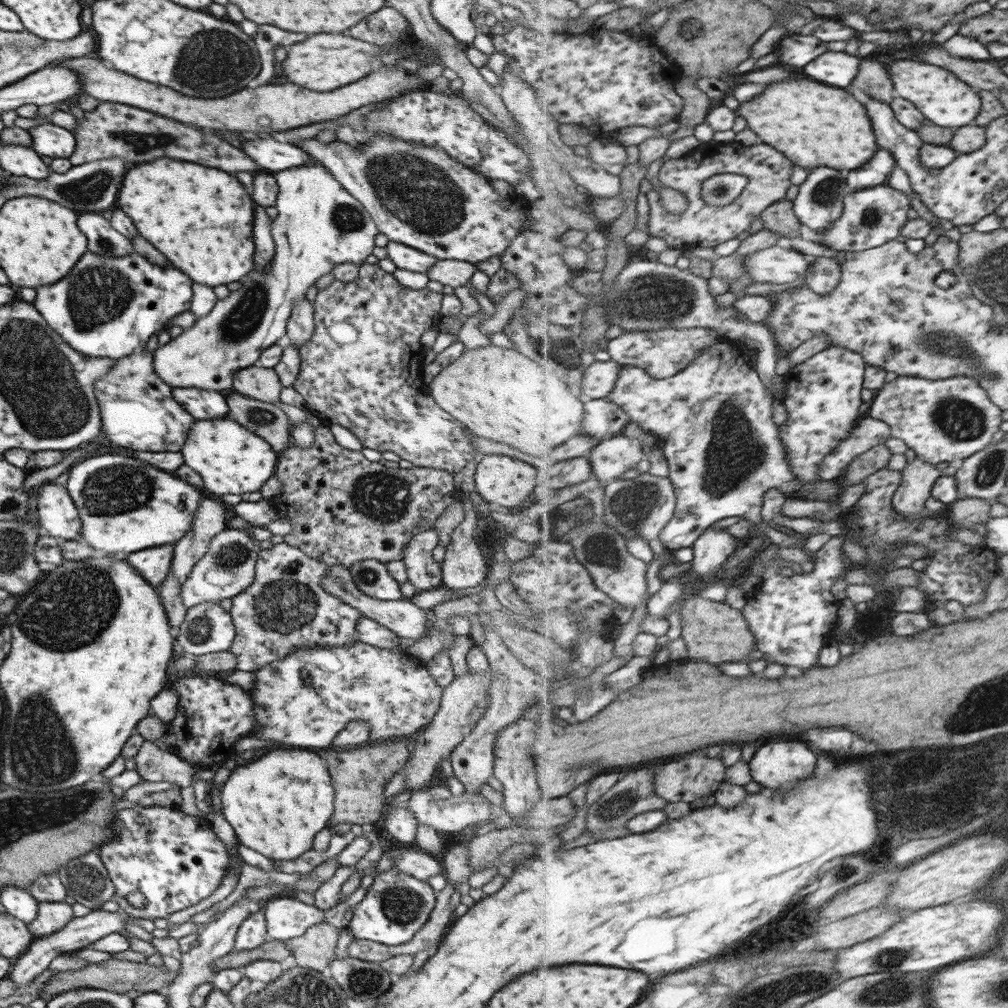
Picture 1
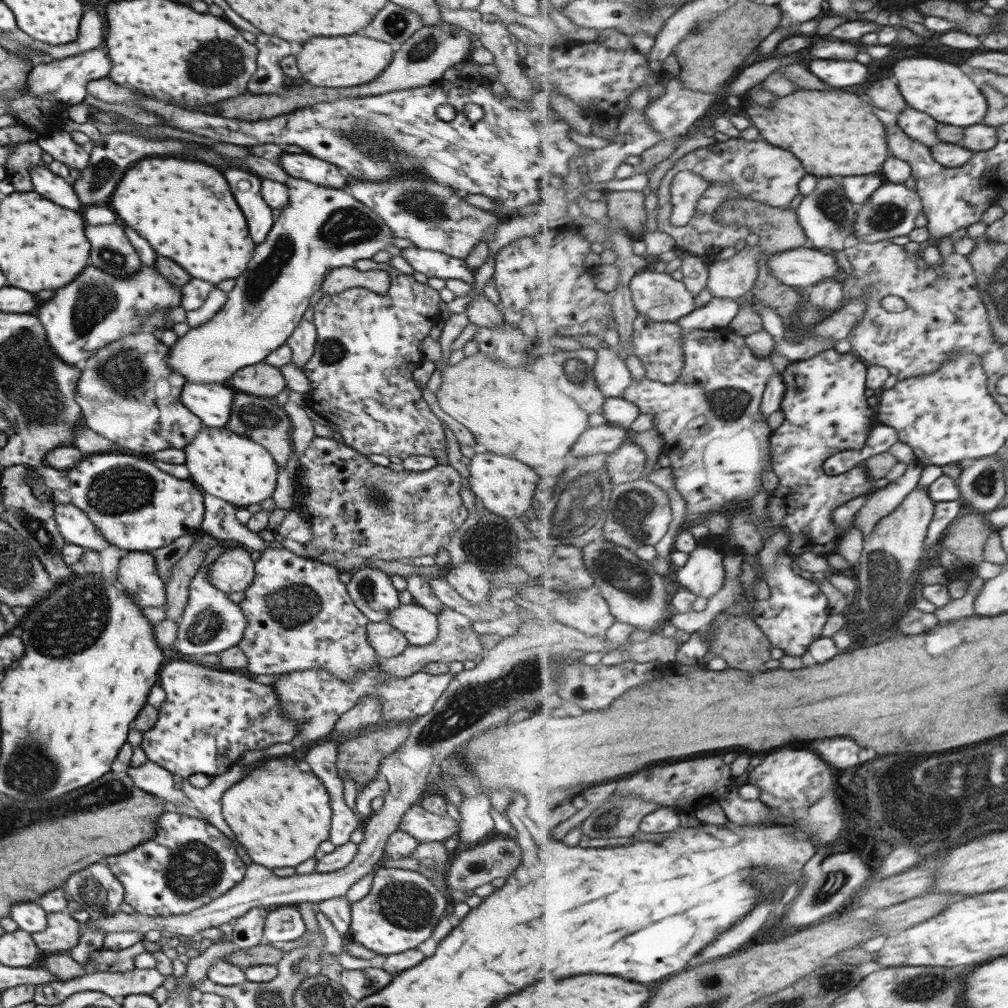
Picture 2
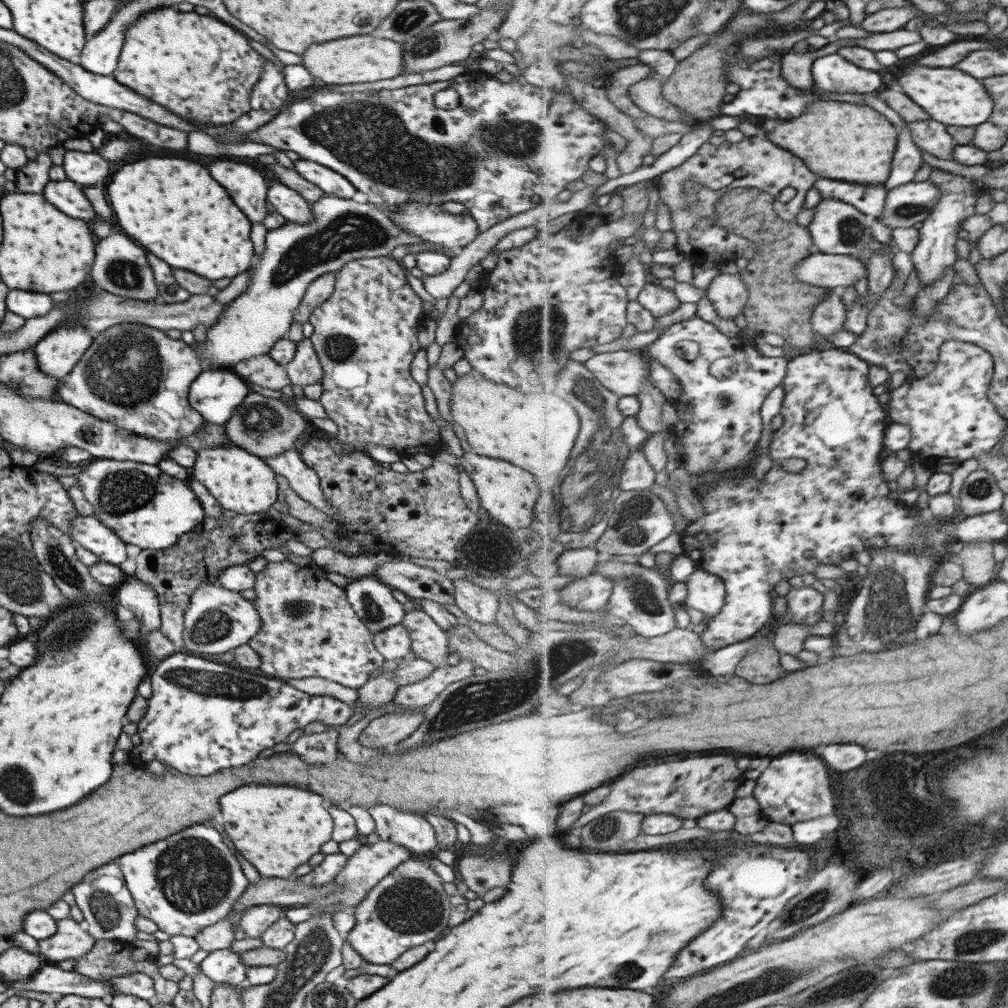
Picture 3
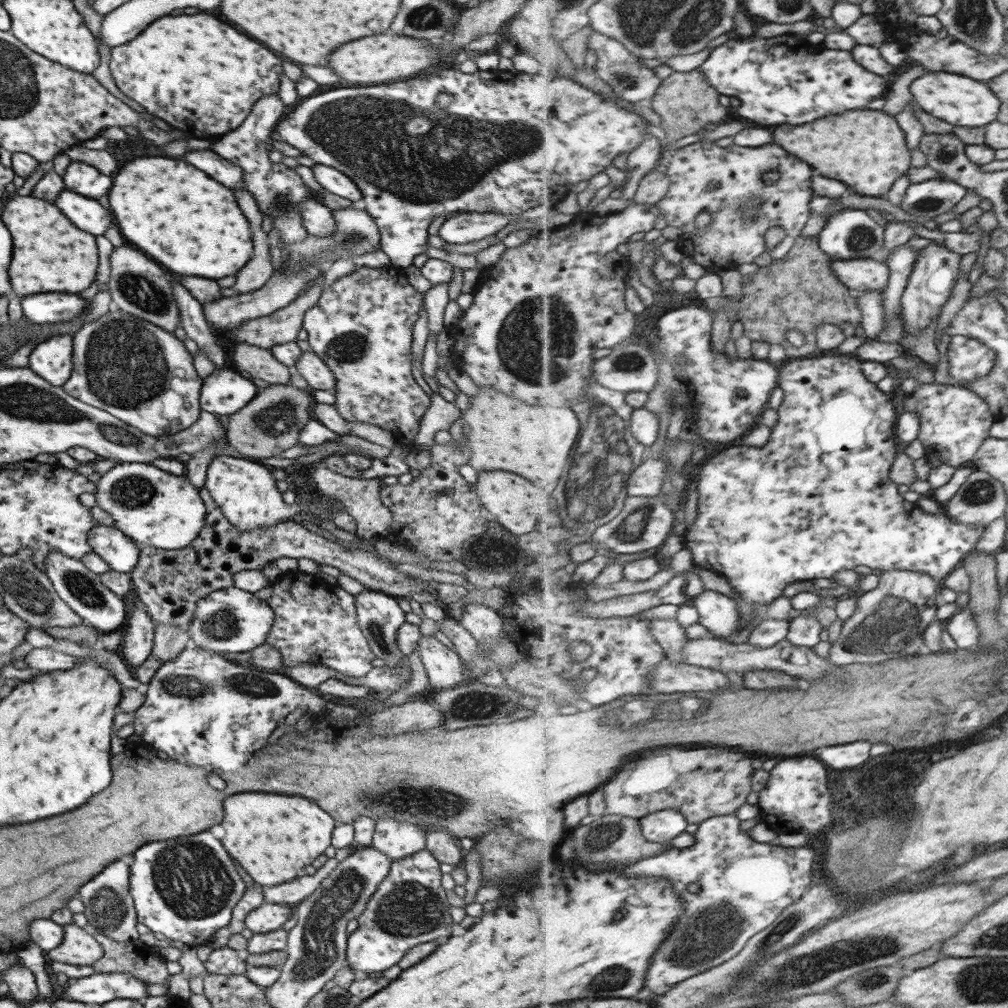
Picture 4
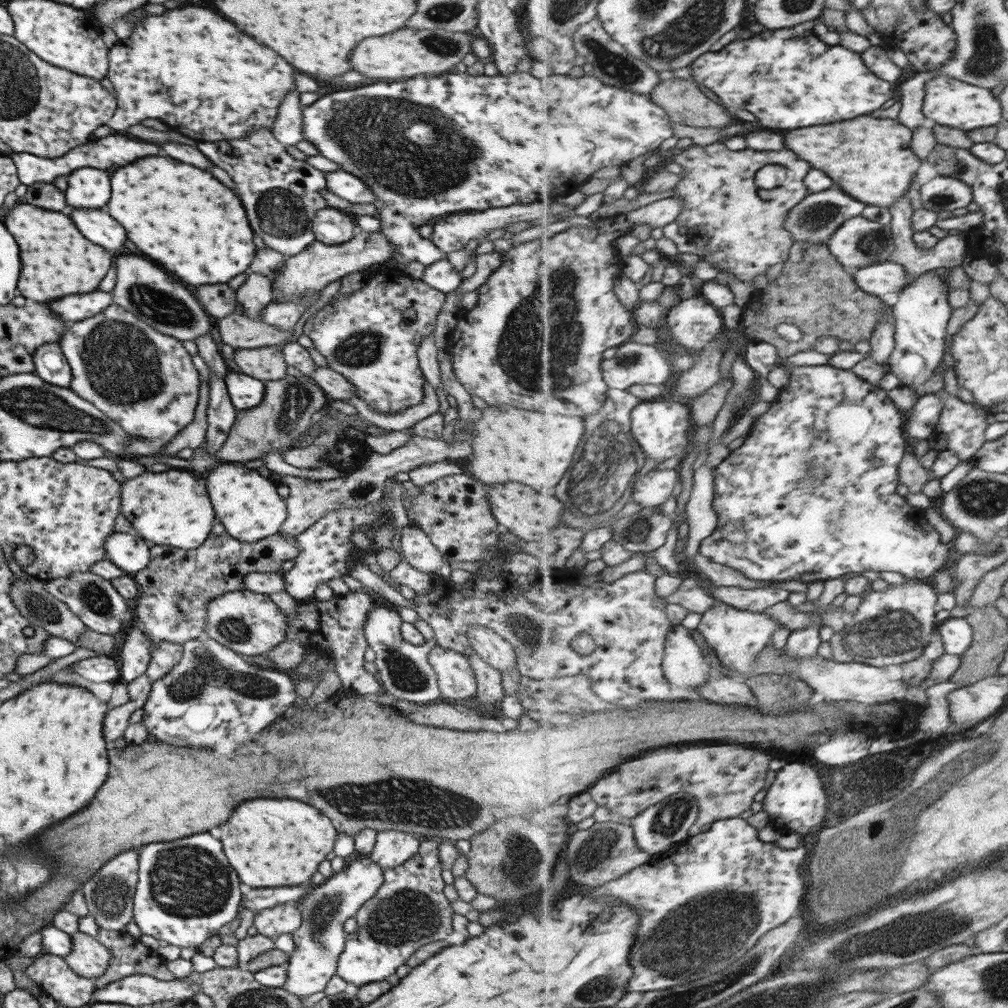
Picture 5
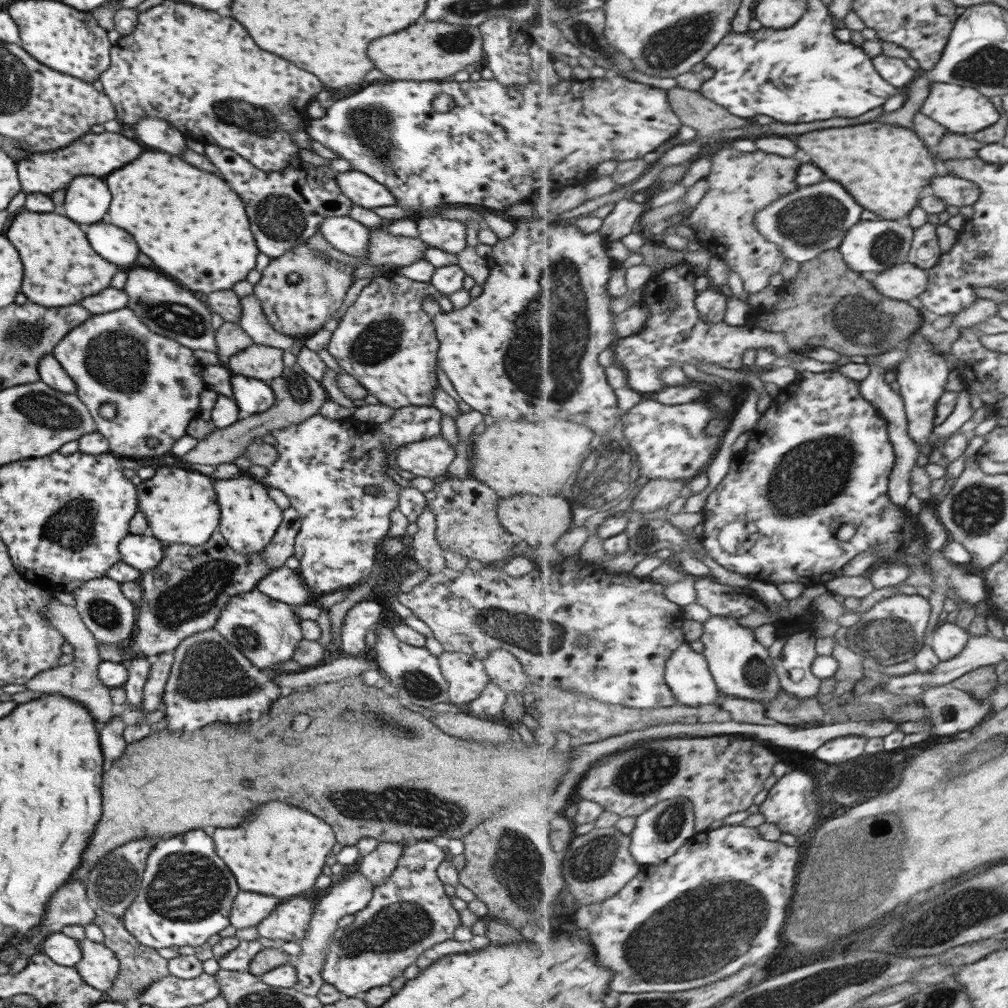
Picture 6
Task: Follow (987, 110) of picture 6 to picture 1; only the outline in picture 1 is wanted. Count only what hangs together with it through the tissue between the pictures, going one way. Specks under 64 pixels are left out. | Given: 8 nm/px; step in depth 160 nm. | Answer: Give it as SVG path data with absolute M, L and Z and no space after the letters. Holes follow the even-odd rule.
M901 60L891 66L891 76L893 76L897 96L917 104L917 108L925 112L927 119L933 120L933 123L938 126L957 130L972 125L973 120L980 115L982 102L979 94L969 84L965 84L955 74L943 68L929 66L923 62L913 62L913 60Z

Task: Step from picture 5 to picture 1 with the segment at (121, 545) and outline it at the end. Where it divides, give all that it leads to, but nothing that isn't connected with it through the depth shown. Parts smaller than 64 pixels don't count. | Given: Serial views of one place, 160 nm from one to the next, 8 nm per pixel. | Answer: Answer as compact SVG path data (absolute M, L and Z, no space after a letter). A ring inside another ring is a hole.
M53 482L42 483L34 489L38 524L58 540L79 539L79 517L67 489Z

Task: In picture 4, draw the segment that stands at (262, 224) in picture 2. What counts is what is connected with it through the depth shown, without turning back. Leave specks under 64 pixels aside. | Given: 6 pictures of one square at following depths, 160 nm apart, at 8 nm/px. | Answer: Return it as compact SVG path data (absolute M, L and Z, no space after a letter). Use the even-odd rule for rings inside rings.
M193 150L185 156L185 162L195 166L197 170L203 170L209 178L217 180L225 188L243 188L243 171L229 160L221 160L217 154L210 150Z

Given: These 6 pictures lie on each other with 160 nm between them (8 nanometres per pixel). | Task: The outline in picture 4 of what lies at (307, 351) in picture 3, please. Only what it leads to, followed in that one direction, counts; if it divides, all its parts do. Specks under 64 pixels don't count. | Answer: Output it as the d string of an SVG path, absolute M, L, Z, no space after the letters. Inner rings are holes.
M313 351L302 352L292 369L307 382L310 390L332 391L335 388L332 372Z

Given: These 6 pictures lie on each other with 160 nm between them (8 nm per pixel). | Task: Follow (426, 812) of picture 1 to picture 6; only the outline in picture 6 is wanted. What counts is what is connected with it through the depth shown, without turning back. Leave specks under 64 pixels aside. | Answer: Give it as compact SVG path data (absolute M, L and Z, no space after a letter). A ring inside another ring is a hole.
M378 842L375 850L361 857L357 872L363 874L367 880L371 880L374 886L380 885L391 875L403 847L402 842Z

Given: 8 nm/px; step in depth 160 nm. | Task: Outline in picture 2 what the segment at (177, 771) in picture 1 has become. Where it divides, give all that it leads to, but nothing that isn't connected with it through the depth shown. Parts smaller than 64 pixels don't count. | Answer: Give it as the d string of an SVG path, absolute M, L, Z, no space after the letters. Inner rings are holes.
M251 764L232 765L223 774L215 775L211 782L204 788L196 788L187 782L186 777L182 778L183 794L189 799L190 804L205 816L205 820L217 828L225 837L231 840L239 859L249 866L252 860L245 852L244 848L235 840L233 832L223 820L221 814L220 797L226 788L241 780L241 776L251 770Z

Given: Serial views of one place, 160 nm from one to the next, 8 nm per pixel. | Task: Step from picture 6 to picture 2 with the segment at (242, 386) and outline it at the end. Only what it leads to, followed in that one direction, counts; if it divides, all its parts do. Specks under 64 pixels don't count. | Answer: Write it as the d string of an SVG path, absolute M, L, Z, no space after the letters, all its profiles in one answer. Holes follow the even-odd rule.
M186 382L181 390L181 404L185 406L189 412L192 412L205 424L205 426L223 426L229 418L229 404L231 404L235 390L228 384L197 384L197 382Z

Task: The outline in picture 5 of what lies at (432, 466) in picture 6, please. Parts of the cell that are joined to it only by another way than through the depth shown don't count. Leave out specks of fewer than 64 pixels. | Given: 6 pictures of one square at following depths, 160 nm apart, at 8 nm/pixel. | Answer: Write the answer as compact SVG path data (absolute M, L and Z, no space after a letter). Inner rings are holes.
M413 435L409 441L405 442L405 445L387 454L380 455L371 452L358 469L345 474L343 477L315 482L271 472L276 484L283 484L289 489L288 497L284 500L286 517L278 532L293 537L303 532L308 526L318 522L322 516L332 510L365 506L372 502L378 502L382 498L383 480L392 478L396 472L407 473L412 468L426 465L428 462L439 462L441 460L454 462L457 458L469 456L471 452L468 439L461 436L453 442L446 442L442 439L442 436L440 438L423 438Z

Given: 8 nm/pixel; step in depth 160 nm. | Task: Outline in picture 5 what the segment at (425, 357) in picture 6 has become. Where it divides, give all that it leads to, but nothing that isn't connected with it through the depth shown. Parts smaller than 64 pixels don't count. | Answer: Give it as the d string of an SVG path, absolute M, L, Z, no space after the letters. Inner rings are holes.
M397 268L366 272L363 279L363 286L349 294L335 292L329 304L304 322L301 332L311 339L312 346L325 358L326 366L352 384L357 399L381 414L395 414L423 399L425 380L418 367L416 350L422 338L433 333L435 317L445 295L421 279L405 276Z

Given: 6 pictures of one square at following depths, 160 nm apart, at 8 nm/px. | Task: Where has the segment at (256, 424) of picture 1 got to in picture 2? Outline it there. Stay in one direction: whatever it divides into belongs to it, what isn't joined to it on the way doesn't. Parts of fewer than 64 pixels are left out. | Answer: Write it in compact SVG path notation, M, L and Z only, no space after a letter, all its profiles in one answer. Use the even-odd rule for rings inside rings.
M238 392L233 396L230 408L227 429L260 444L273 457L277 469L280 470L292 454L291 423L283 408L279 407L271 397L255 397Z

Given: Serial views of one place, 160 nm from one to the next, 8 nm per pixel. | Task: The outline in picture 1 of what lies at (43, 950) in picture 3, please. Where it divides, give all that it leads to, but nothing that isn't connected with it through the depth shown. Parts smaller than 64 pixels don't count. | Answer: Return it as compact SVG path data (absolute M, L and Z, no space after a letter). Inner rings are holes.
M38 902L35 918L26 924L33 938L47 936L73 918L72 908L69 904L61 902Z

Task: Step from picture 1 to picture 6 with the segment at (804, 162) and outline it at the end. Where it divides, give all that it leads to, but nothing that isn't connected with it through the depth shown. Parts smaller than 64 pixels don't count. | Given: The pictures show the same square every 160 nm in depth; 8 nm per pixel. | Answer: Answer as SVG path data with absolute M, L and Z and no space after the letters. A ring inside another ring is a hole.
M869 122L849 128L815 130L799 136L797 144L831 180L841 180L841 184L861 200L865 209L887 220L907 218L921 203L919 194L937 177L936 151L927 149L913 130L897 124Z

